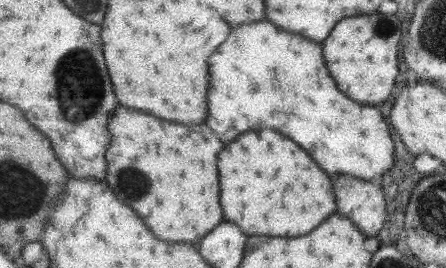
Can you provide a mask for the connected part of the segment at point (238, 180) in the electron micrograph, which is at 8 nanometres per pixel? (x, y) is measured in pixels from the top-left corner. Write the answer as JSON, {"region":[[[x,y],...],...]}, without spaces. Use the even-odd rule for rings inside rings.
{"region":[[[272,130],[246,132],[234,142],[226,144],[218,152],[218,176],[224,220],[236,224],[248,236],[304,236],[306,232],[312,232],[336,208],[328,176],[308,158],[302,148]]]}

